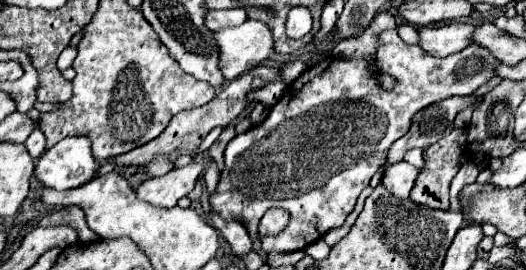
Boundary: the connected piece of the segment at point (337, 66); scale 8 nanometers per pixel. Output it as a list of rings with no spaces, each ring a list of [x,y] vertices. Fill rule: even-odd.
[[[384,30],[378,34],[374,66],[378,68],[378,72],[390,74],[394,78],[392,90],[380,88],[374,72],[364,60],[346,60],[342,56],[328,56],[300,74],[298,80],[294,80],[284,90],[282,100],[278,100],[270,108],[270,114],[264,122],[252,126],[248,132],[238,134],[228,142],[224,152],[226,168],[222,172],[216,194],[210,196],[212,210],[216,210],[226,220],[234,220],[236,216],[244,218],[248,232],[254,234],[256,224],[268,208],[282,208],[290,214],[290,222],[278,236],[264,238],[262,248],[266,252],[278,254],[304,250],[306,246],[322,238],[328,230],[344,224],[346,216],[356,204],[356,198],[370,184],[372,176],[382,166],[386,166],[392,142],[402,138],[402,134],[410,128],[412,116],[416,112],[444,98],[470,96],[478,86],[486,84],[492,78],[498,60],[486,48],[476,44],[470,44],[462,52],[448,58],[432,58],[420,46],[404,44],[396,30]]]

